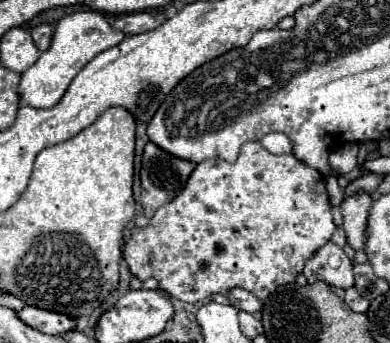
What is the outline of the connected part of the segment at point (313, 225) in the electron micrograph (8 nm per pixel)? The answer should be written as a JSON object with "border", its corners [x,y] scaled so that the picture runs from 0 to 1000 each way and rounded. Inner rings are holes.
{"border":[[[641,411],[621,423],[615,458],[605,464],[605,475],[585,475],[569,464],[528,464],[518,475],[503,481],[503,493],[492,499],[492,510],[482,516],[482,534],[472,545],[472,557],[441,580],[436,592],[415,598],[400,627],[385,638],[385,650],[374,662],[338,662],[333,668],[333,691],[318,708],[318,761],[328,773],[328,790],[338,808],[374,819],[385,808],[395,808],[410,831],[410,843],[421,843],[436,866],[477,878],[477,883],[508,883],[523,878],[554,854],[585,860],[590,843],[600,837],[621,837],[641,854],[651,854],[662,872],[682,872],[687,860],[697,860],[713,837],[754,825],[759,802],[774,796],[779,767],[836,708],[846,703],[856,673],[856,650],[851,650],[851,627],[846,627],[846,586],[841,586],[841,557],[836,557],[836,534],[821,499],[779,481],[774,469],[764,469],[754,452],[697,452],[692,440],[682,440],[667,411]]]}

